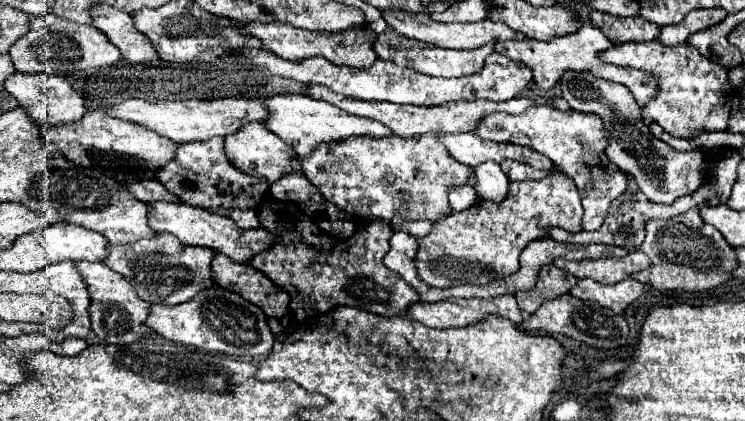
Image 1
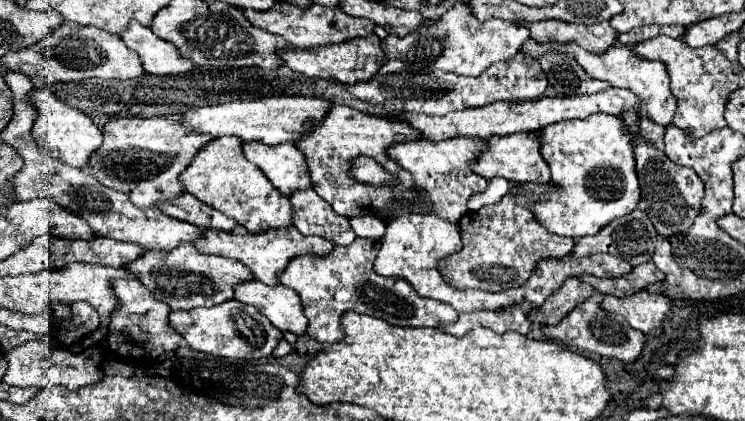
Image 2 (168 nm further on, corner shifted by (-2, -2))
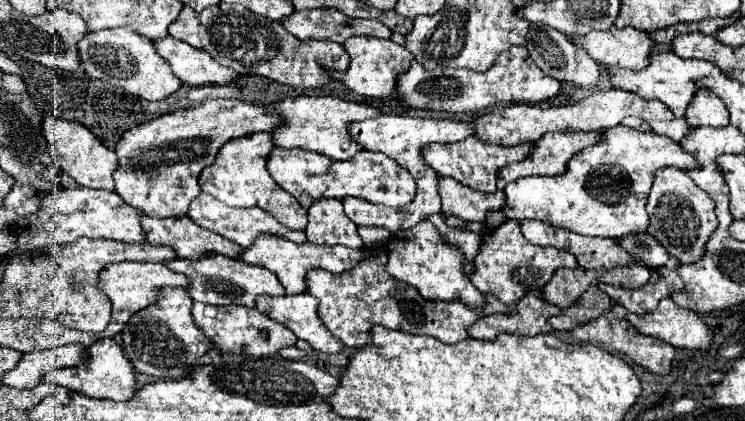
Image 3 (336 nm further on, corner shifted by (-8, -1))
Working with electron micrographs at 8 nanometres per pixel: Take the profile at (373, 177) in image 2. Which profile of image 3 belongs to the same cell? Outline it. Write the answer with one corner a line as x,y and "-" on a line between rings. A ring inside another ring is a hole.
275,147
267,159
267,169
277,185
281,185
287,193
291,193
303,209
309,209
317,199
345,199
357,197
369,203
381,203
389,207
403,207
415,197
415,181
399,167
393,159
383,153
359,151
349,161
333,161
325,155
305,151
305,149
281,149

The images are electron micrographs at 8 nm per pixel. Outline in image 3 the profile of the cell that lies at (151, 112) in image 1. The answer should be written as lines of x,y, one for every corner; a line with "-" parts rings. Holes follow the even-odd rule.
309,95
283,99
275,103
275,109
283,119
283,125
273,131
277,147
283,147
283,149
299,147
299,149
321,153
337,161
351,159
353,155
357,155
357,151
361,151
361,145
353,141
353,137
349,135
349,123
359,123
363,119
381,115
379,109
365,103
353,103
339,97
309,97

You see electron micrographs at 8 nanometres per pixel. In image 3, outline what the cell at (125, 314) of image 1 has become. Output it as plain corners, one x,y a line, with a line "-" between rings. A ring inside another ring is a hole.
167,287
161,291
155,305
141,309
137,315
133,315
133,319
129,319
121,339
127,359
139,373
155,379
183,379
197,365
197,359
213,349
209,337
195,327
191,307
193,299
185,289

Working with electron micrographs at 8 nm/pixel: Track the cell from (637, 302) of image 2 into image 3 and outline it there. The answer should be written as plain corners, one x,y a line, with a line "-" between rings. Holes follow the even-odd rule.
663,299
659,307
645,317
633,313
627,317
641,335
651,335
677,349
707,351
713,341
711,327
707,327
697,313
675,305
671,299

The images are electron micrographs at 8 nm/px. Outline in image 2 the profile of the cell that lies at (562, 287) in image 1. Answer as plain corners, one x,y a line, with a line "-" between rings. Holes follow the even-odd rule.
567,278
563,282
563,288
559,288
555,294
551,294
543,306
533,308
527,316
531,322
539,324
559,324
559,320
571,312
577,304
587,300
591,296
593,288
579,278

